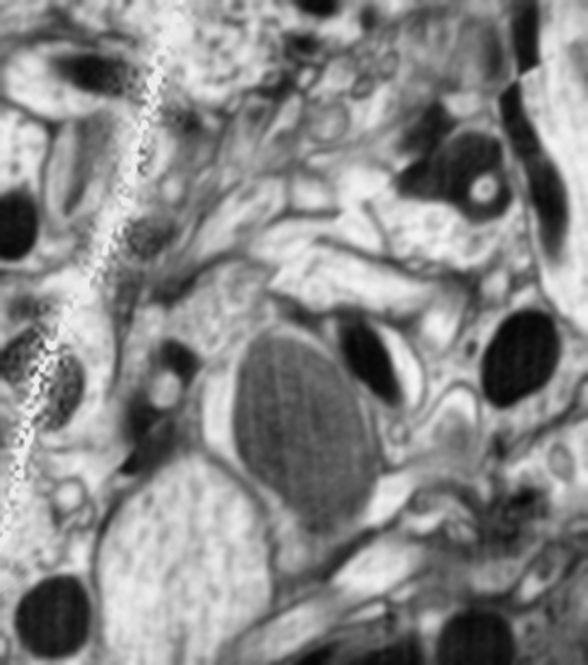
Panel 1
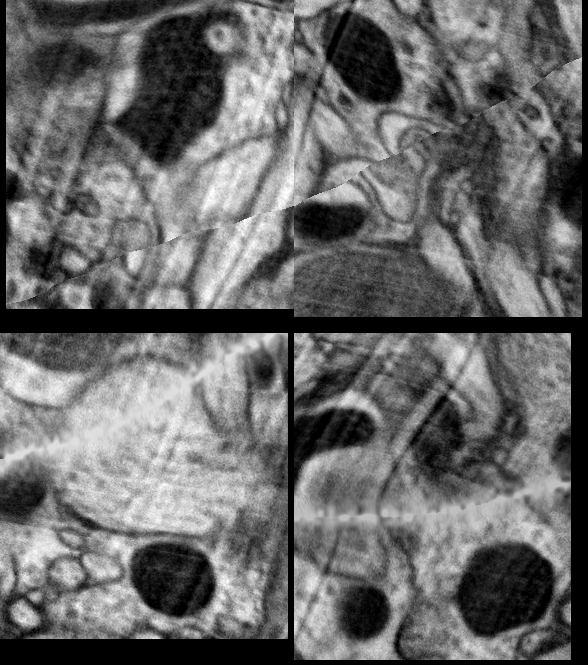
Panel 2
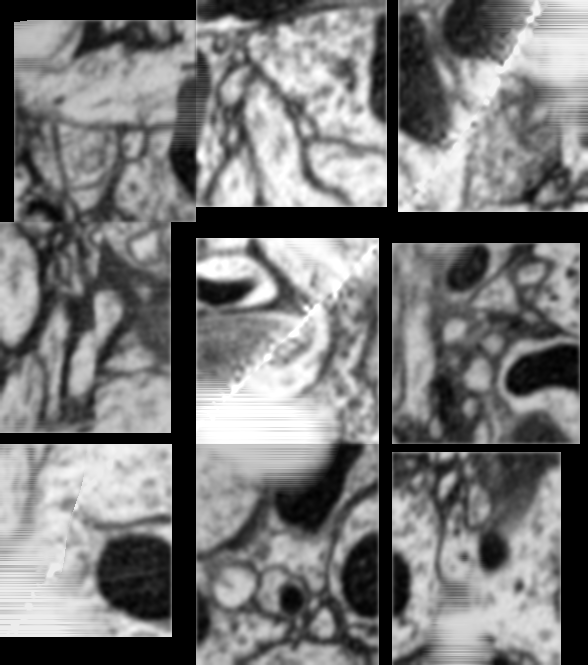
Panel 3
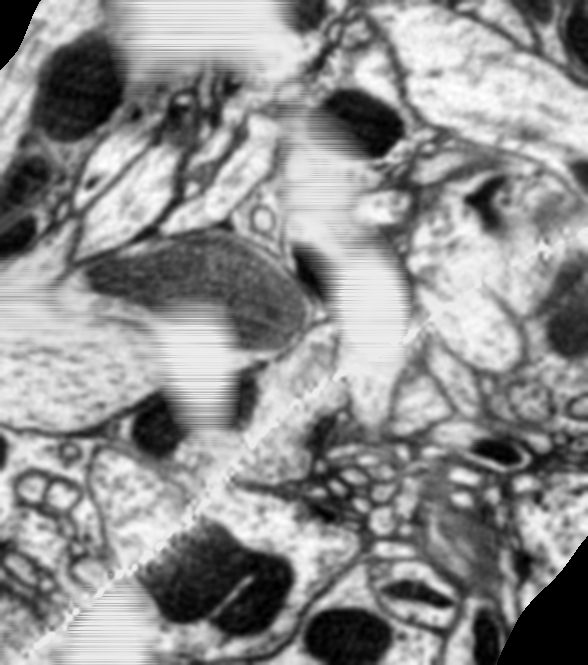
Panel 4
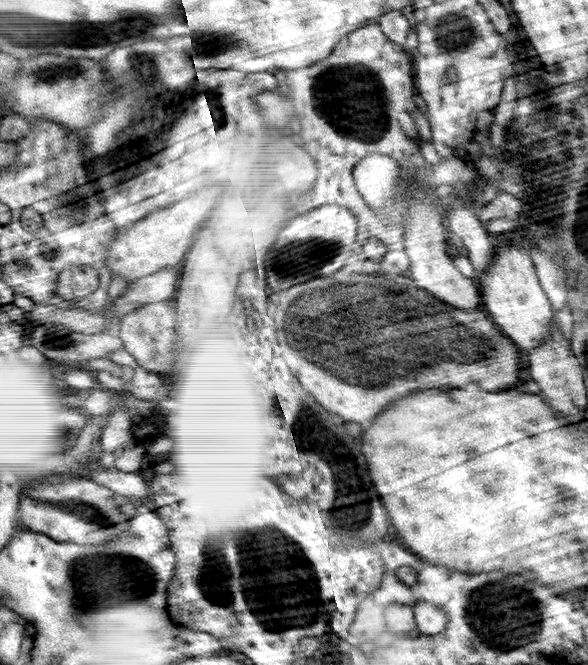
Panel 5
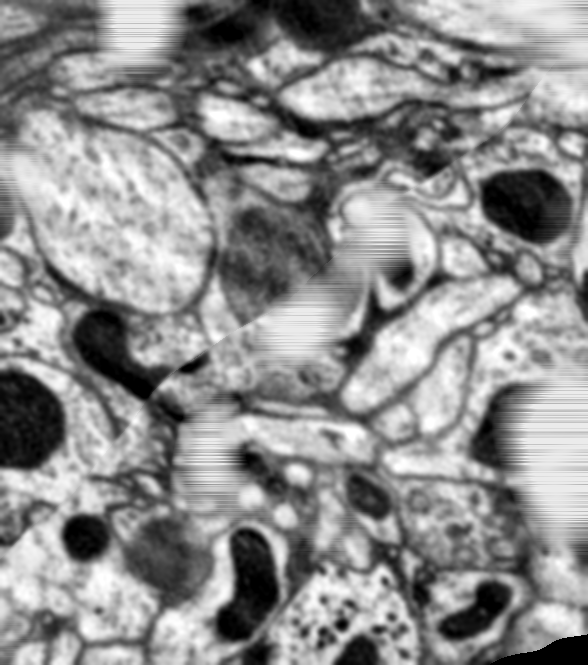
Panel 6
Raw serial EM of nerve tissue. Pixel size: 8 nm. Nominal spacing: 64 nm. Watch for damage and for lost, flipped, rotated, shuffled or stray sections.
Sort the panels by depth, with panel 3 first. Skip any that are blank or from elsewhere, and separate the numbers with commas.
3, 6, 2, 1, 5, 4

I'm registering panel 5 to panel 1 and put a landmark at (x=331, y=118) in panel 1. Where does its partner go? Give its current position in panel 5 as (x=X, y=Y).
(x=73, y=278)

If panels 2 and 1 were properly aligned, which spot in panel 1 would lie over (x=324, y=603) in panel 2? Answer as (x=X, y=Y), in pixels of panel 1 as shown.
(x=12, y=180)

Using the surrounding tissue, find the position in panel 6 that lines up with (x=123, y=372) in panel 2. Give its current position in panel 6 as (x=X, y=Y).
(x=200, y=232)

